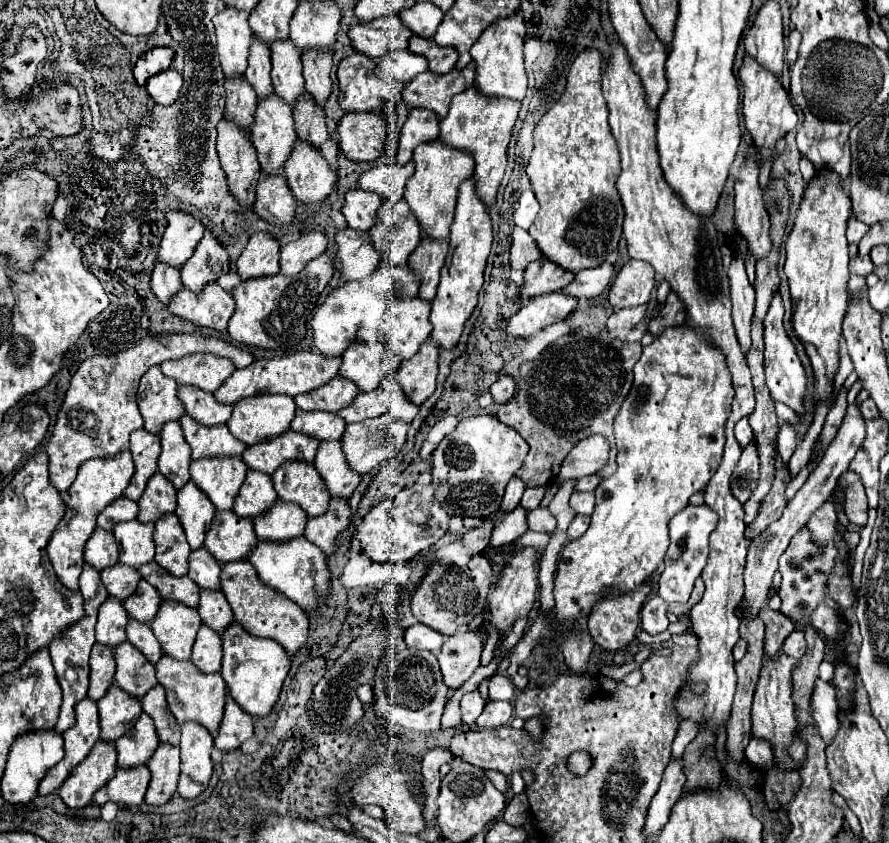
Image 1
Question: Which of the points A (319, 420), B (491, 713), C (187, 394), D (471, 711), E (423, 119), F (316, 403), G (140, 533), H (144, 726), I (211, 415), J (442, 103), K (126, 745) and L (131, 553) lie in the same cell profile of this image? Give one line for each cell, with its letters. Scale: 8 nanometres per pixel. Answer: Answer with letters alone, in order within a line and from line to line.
A
B
C I
D
E
F
G L
H K
J

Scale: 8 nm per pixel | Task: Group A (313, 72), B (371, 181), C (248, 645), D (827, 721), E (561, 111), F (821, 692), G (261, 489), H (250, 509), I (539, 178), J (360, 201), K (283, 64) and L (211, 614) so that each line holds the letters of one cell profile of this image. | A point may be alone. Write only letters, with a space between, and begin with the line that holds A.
A
B
C
D F
E I
G H
J
K
L

